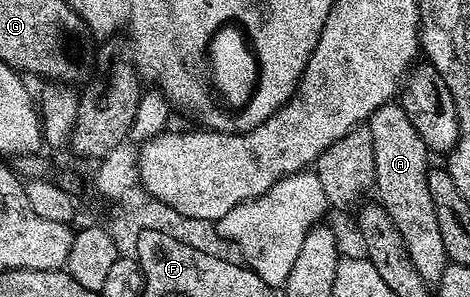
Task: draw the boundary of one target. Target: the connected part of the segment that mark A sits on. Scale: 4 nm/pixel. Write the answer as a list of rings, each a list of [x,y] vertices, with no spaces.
[[[395,101],[374,111],[369,126],[373,133],[374,190],[379,191],[377,202],[389,217],[393,217],[393,225],[397,225],[397,233],[401,233],[401,241],[405,241],[409,261],[413,261],[417,273],[421,273],[425,280],[437,281],[445,273],[449,260],[441,241],[441,229],[437,226],[433,197],[429,197],[429,152],[425,141],[421,141],[421,133],[413,129],[413,121],[409,121],[405,109]]]

